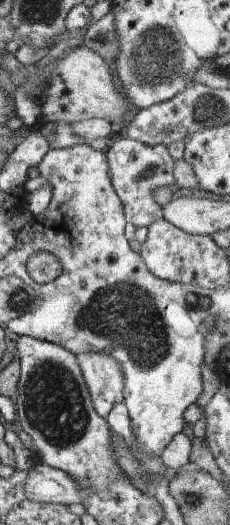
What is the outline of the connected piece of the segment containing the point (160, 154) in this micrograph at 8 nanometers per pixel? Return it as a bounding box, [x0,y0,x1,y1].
[105,136,176,228]

